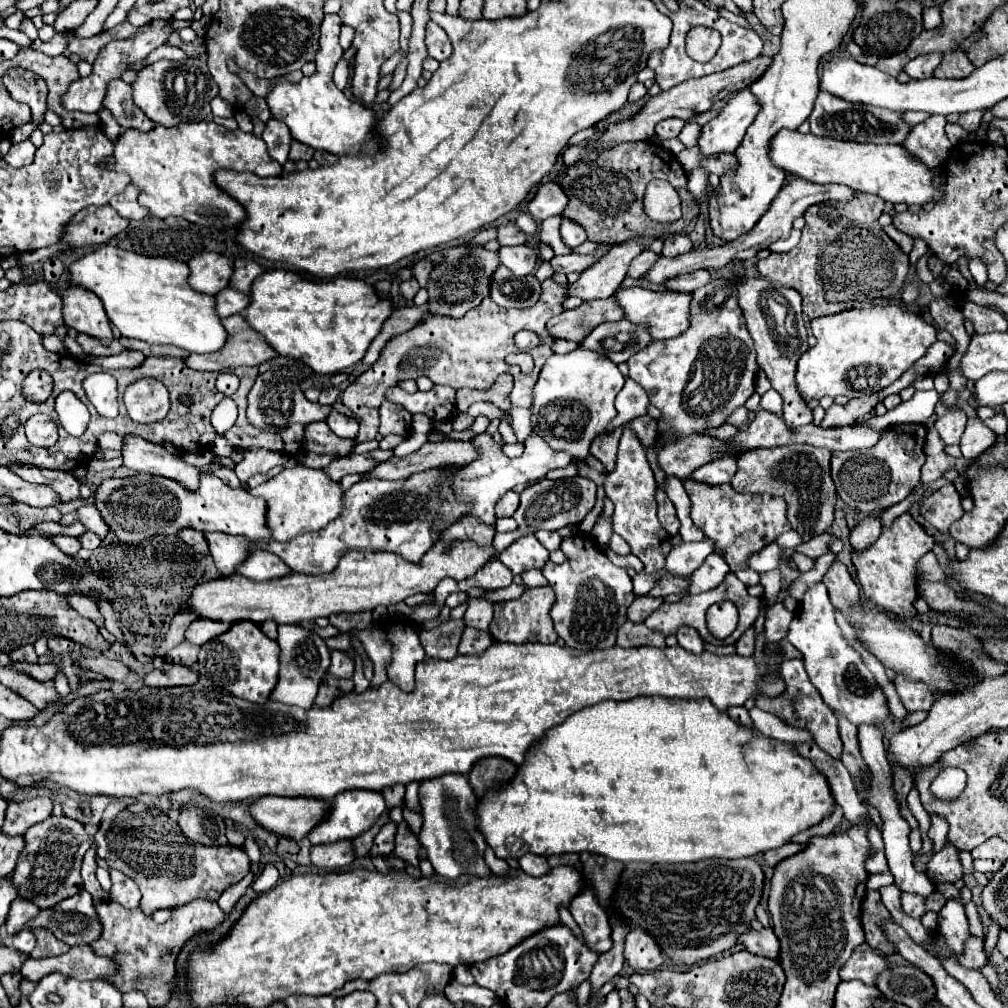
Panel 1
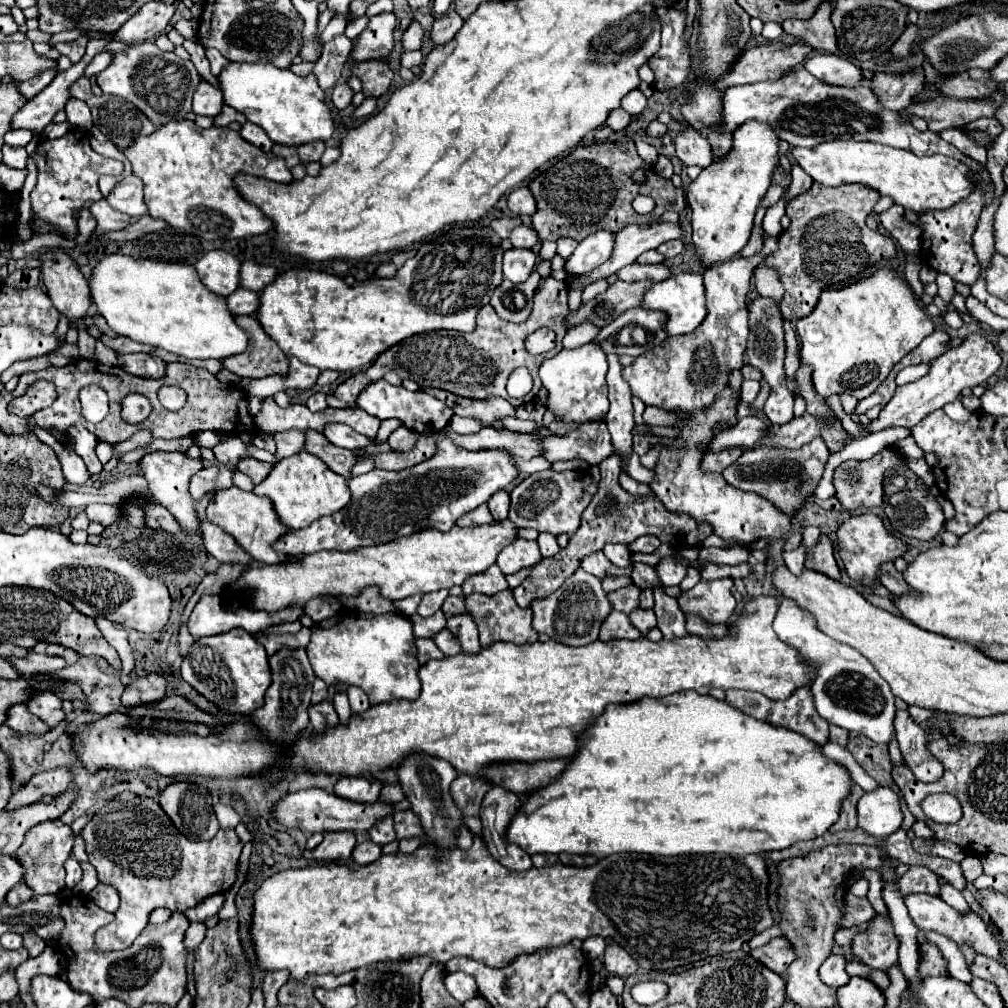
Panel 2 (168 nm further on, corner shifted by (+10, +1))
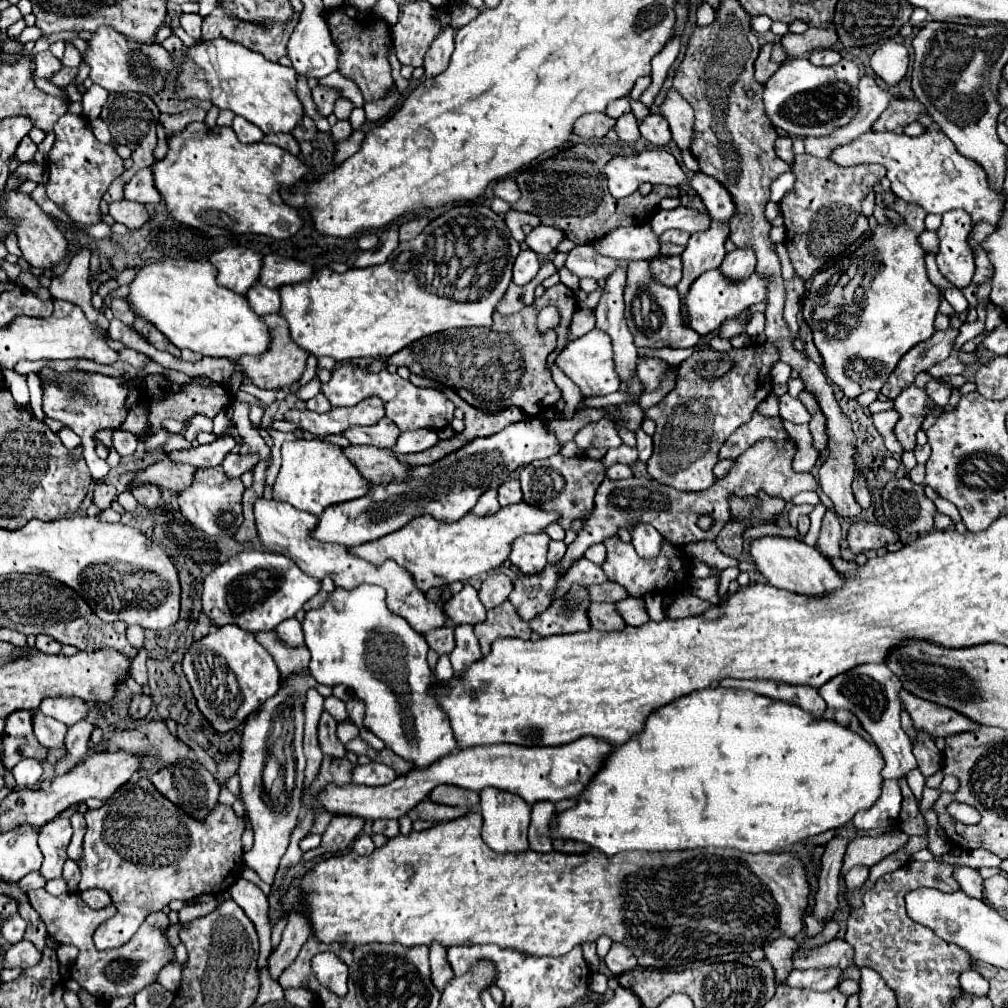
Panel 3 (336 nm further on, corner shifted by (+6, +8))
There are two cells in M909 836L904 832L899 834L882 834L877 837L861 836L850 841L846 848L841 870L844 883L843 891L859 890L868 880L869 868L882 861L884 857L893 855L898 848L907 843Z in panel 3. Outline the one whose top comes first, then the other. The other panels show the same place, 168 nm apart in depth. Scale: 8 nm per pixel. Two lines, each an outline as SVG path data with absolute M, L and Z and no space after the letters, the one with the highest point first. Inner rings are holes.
M904 832L899 834L882 834L877 837L861 836L850 841L846 848L841 870L841 878L845 880L854 867L874 867L884 857L893 855L898 848L907 843L909 836Z
M854 867L854 870L849 871L843 881L843 891L847 893L851 890L859 890L868 880L869 867Z

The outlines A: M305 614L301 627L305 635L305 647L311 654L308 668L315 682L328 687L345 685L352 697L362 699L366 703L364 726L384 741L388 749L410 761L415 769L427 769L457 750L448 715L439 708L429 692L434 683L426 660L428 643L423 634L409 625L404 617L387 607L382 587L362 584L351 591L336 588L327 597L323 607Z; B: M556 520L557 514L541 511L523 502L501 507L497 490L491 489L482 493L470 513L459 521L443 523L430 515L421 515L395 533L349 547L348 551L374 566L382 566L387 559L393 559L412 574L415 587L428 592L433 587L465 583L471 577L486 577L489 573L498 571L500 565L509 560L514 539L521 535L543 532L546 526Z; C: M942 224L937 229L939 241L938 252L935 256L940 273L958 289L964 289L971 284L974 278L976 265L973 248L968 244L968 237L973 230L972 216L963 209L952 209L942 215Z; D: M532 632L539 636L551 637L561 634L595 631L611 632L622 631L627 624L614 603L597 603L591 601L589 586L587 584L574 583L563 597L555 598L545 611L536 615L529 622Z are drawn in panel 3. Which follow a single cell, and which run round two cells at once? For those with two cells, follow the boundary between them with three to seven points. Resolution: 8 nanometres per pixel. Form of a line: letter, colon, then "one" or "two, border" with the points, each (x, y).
A: one
B: two, border (501, 508), (486, 516), (476, 516), (470, 513)
C: one
D: two, border (593, 602), (588, 607), (588, 618), (592, 628)

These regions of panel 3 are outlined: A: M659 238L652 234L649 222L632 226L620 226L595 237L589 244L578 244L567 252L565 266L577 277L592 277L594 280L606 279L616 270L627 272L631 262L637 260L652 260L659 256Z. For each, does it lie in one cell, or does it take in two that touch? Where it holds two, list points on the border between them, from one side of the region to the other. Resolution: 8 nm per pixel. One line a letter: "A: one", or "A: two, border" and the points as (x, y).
A: two, border (589, 243), (601, 255), (627, 259), (630, 262)

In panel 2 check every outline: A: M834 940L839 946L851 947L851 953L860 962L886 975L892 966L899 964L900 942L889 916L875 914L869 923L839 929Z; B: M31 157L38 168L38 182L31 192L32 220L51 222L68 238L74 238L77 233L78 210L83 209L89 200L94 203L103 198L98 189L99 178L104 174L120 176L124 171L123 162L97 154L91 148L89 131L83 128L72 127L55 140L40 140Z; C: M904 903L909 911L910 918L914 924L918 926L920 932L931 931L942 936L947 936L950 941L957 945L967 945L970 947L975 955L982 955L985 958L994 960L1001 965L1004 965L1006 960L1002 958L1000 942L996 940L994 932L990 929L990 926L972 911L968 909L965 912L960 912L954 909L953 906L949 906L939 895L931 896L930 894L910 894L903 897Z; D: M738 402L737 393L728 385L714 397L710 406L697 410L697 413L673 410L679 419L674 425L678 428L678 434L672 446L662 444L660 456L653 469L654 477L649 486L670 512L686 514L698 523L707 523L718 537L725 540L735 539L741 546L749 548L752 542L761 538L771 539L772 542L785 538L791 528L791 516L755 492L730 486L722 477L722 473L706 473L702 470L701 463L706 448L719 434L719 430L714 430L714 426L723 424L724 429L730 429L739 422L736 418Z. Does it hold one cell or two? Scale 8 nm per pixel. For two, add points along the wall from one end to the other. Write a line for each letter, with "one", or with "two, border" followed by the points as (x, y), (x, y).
A: two, border (868, 923), (851, 940), (851, 946)
B: one
C: one
D: one

